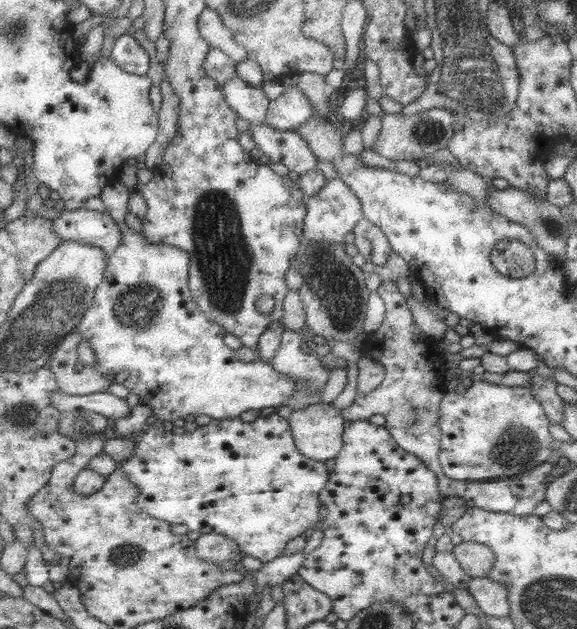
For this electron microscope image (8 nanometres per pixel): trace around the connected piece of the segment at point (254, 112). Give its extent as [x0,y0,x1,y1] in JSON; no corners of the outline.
[224,74,272,125]

